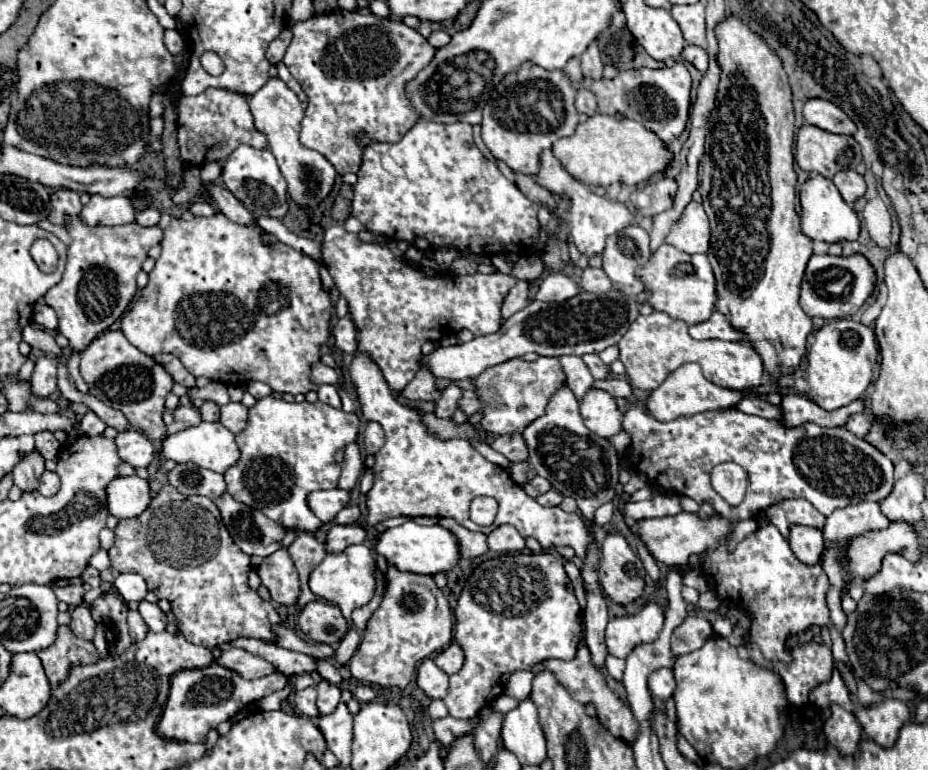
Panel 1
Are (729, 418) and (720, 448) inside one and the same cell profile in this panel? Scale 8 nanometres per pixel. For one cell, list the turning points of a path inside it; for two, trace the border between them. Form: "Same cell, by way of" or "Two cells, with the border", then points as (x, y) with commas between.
Same cell, by way of (722, 427), (716, 442)

